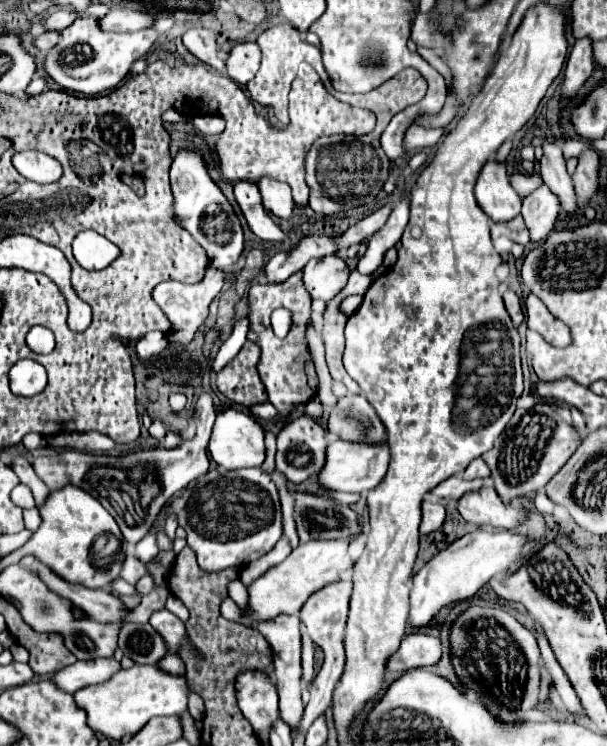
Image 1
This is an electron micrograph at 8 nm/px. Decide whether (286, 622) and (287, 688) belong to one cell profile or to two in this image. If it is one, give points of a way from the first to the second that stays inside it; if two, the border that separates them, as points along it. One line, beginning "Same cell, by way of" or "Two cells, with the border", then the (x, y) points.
Same cell, by way of (295, 655)

